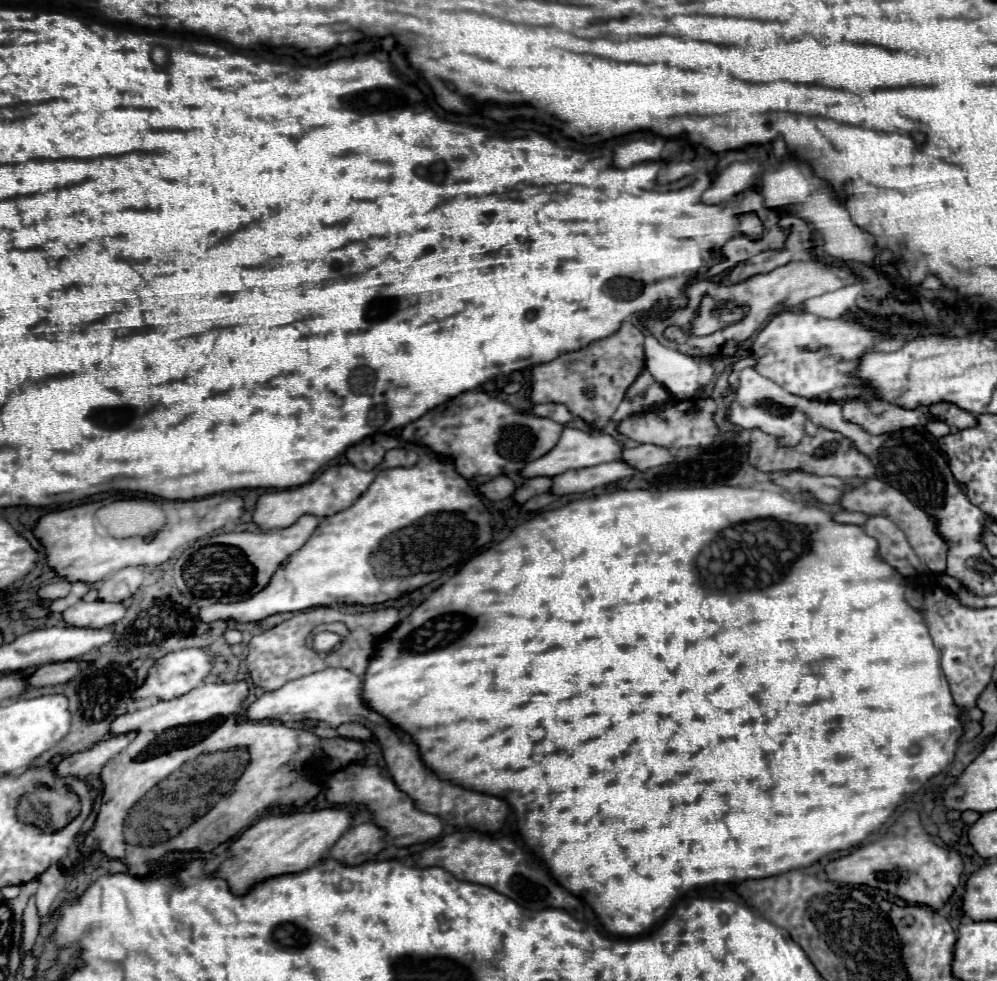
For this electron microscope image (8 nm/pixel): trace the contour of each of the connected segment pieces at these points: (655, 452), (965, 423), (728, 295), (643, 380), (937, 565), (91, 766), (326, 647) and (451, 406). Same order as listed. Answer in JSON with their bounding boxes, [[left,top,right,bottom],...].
[[624,444,676,470],[928,402,978,428],[644,256,862,356],[628,370,654,396],[842,478,950,574],[56,730,138,778],[314,632,344,652],[402,392,564,484]]

